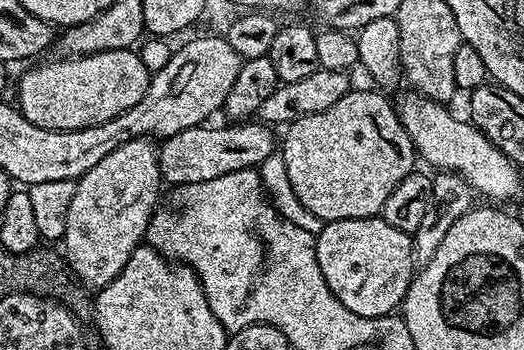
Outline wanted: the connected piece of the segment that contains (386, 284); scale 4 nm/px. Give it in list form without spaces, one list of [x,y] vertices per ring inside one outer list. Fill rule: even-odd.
[[[381,216],[325,222],[316,236],[316,259],[320,263],[320,275],[324,275],[324,283],[328,283],[332,295],[357,317],[390,317],[393,309],[395,312],[401,306],[410,281],[416,276],[411,234],[392,227]]]

